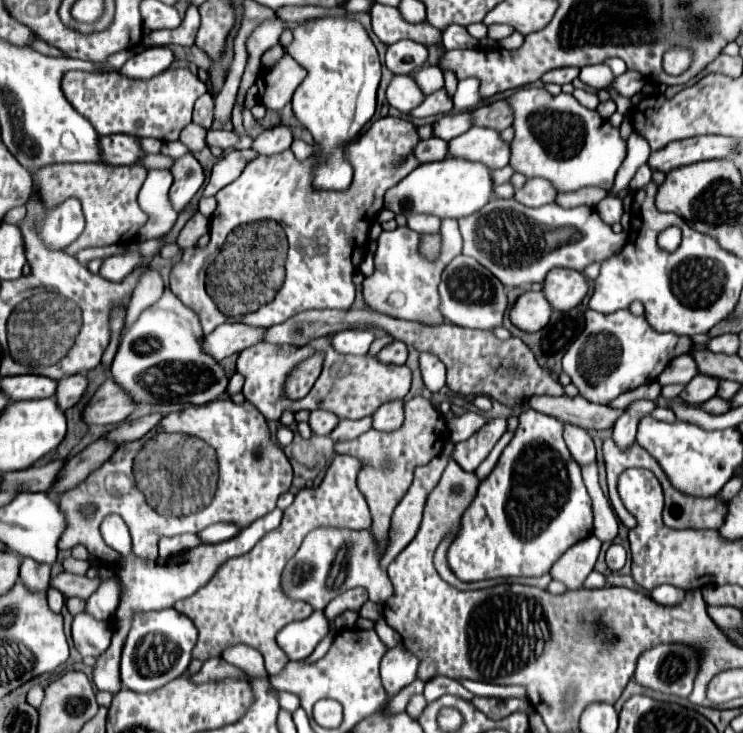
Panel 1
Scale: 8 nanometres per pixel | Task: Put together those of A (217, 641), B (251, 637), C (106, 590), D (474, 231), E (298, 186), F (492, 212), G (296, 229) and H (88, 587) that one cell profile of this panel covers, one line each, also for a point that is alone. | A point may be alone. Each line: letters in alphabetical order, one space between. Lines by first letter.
A B
C
D F
E G
H

